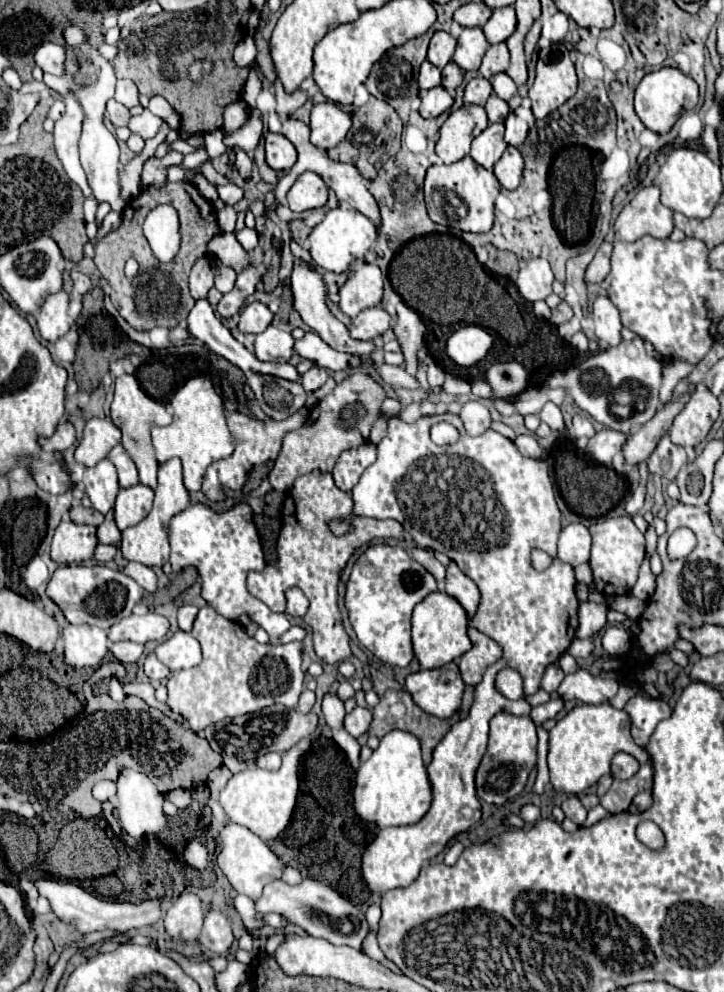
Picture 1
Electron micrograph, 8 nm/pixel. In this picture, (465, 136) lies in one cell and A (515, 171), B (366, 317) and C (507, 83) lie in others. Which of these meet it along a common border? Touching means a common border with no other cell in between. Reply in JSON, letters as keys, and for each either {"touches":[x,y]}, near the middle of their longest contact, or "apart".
{"A":"apart","B":"apart","C":"apart"}

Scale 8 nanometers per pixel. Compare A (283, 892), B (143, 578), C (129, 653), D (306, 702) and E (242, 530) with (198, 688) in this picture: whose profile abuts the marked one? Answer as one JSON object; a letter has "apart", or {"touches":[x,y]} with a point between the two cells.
{"A":"apart","B":"apart","C":"apart","D":{"touches":[298,697]},"E":{"touches":[220,613]}}

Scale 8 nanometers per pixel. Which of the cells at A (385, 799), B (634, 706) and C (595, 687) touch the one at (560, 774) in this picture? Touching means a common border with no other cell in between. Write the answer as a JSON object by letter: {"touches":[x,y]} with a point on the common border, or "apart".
{"A":"apart","B":{"touches":[630,731]},"C":{"touches":[592,704]}}

